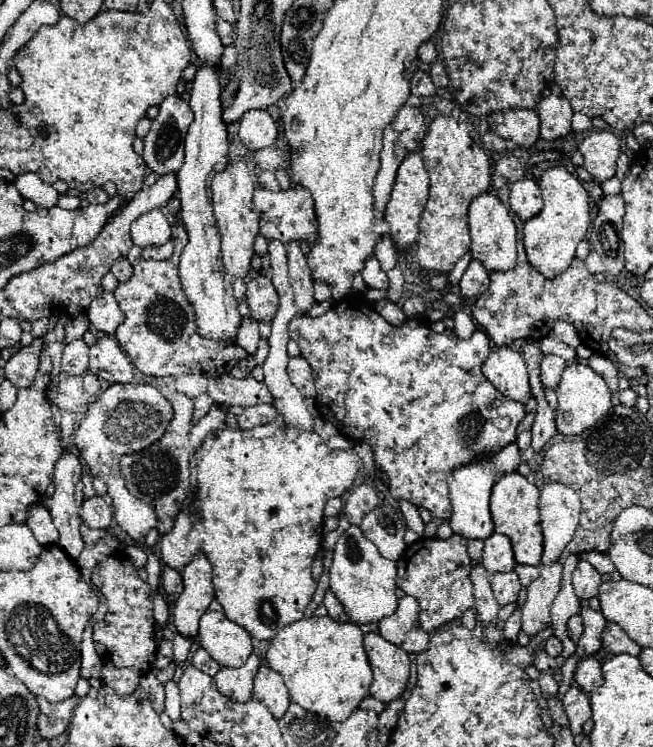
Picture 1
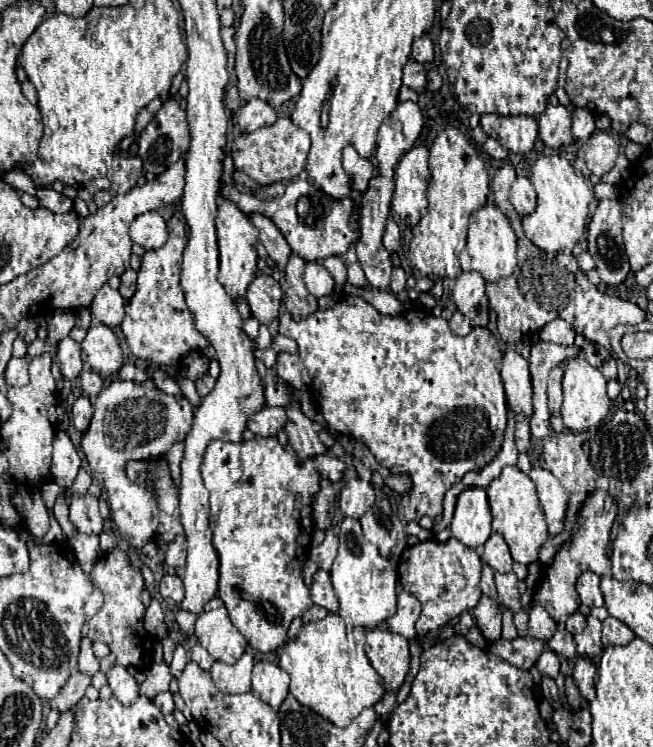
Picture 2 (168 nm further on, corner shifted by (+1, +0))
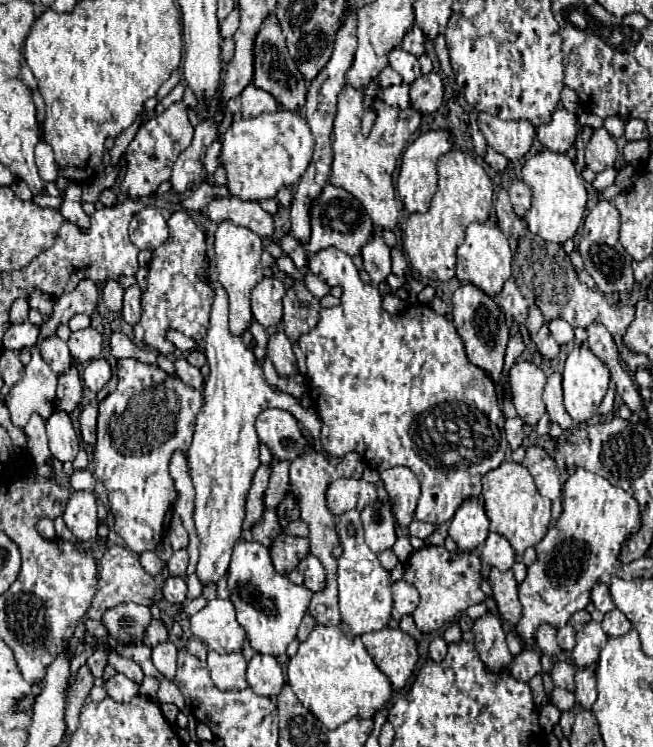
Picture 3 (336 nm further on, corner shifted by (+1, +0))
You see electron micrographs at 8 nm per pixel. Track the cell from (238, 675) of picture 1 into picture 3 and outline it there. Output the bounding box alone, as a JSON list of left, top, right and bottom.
[207,650,247,690]

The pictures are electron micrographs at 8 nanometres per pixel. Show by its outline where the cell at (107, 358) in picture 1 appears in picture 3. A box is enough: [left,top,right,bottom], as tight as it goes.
[67,328,105,362]

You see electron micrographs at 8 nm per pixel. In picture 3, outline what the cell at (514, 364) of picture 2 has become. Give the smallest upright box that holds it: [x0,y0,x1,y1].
[509,362,545,426]

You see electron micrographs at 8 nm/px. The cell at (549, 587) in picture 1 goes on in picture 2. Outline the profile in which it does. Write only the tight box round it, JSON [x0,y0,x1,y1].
[527,604,557,640]

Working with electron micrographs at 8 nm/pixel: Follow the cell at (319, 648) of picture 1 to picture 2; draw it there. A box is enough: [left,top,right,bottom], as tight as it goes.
[279,614,385,726]

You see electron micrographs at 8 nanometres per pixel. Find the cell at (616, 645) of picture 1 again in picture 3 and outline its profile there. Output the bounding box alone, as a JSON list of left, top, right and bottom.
[601,608,633,636]

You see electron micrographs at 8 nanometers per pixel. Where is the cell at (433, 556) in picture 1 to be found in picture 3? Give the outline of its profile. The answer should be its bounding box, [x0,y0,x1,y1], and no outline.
[403,546,485,632]

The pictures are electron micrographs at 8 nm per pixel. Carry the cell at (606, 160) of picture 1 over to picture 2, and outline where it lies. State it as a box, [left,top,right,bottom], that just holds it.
[583,130,619,178]

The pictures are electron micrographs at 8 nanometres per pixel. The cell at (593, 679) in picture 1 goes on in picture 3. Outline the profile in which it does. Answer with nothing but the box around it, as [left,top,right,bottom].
[575,666,597,710]

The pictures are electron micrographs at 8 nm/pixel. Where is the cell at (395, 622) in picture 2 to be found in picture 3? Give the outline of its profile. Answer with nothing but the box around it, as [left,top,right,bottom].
[391,580,419,620]

